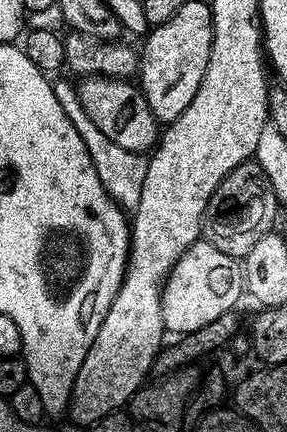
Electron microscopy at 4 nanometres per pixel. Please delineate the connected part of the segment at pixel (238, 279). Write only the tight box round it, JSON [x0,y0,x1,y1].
[162,241,244,337]

